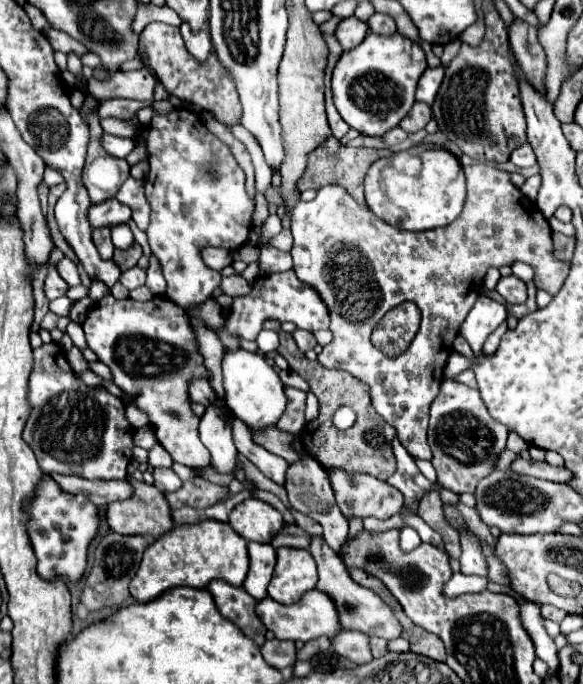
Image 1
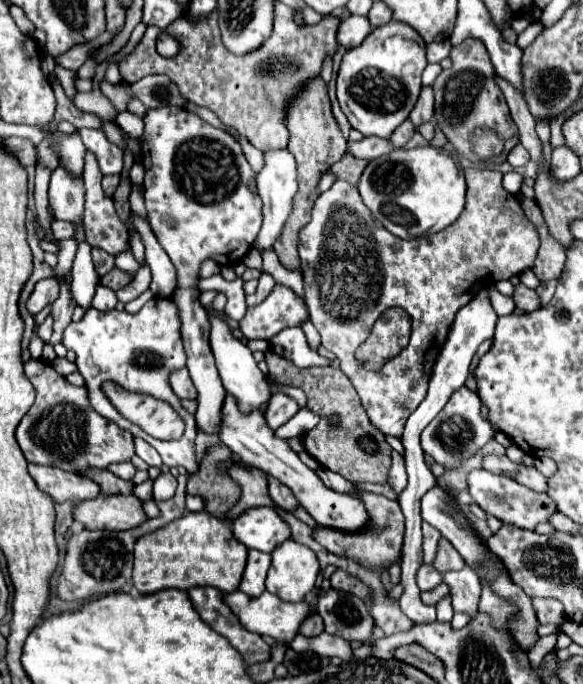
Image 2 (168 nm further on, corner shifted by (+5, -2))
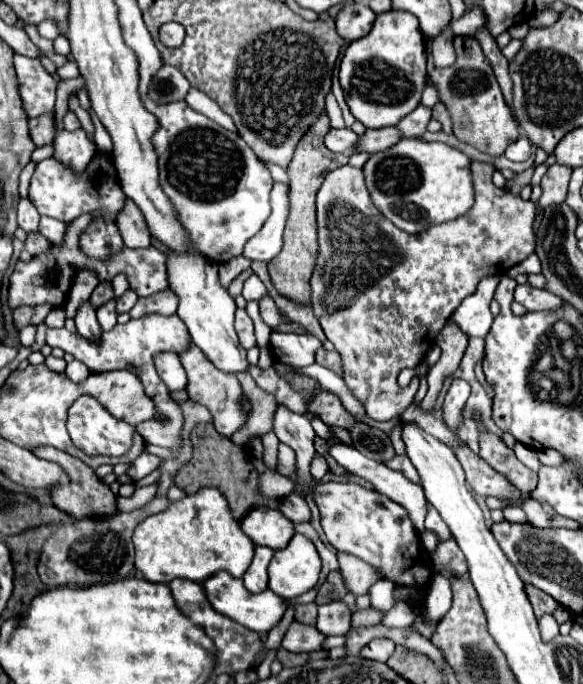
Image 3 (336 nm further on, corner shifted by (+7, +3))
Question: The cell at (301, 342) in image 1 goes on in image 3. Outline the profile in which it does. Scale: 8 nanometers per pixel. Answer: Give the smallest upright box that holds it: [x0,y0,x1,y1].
[270,332,320,368]

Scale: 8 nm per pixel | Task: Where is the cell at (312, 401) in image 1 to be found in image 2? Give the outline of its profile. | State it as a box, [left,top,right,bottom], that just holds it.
[276,409,320,439]

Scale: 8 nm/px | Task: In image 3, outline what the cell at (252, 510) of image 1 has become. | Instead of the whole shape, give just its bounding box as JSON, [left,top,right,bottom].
[240,506,294,550]

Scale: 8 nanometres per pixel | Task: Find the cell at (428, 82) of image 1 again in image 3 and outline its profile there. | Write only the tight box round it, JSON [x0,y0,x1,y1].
[396,104,430,138]

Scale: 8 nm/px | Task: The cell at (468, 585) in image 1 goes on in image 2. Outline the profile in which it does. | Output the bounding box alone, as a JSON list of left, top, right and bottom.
[420,585,450,605]

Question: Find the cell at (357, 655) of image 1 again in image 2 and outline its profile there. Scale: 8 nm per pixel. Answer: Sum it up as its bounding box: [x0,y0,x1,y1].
[290,633,352,661]

